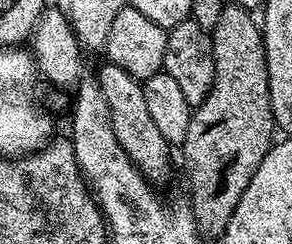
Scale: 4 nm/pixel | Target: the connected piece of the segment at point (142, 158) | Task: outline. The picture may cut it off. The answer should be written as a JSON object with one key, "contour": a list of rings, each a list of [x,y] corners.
{"contour":[[[103,64],[97,71],[99,87],[103,89],[103,95],[107,101],[107,107],[111,113],[111,127],[117,138],[117,144],[129,156],[131,165],[139,171],[148,183],[163,182],[171,174],[171,153],[172,147],[157,132],[152,118],[149,116],[149,107],[145,104],[145,92],[143,82],[135,78],[125,68]]]}

